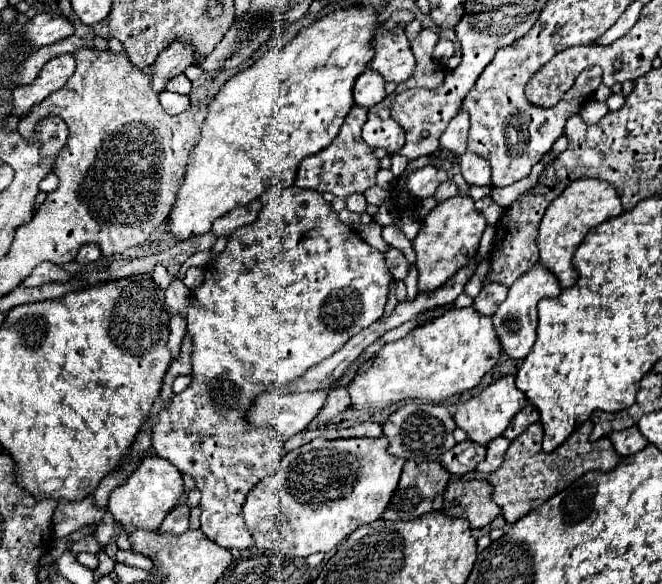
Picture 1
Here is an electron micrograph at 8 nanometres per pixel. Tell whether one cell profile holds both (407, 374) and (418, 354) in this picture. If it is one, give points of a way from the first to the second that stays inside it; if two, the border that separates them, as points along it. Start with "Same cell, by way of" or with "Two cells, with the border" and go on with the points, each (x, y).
Same cell, by way of (410, 364)

